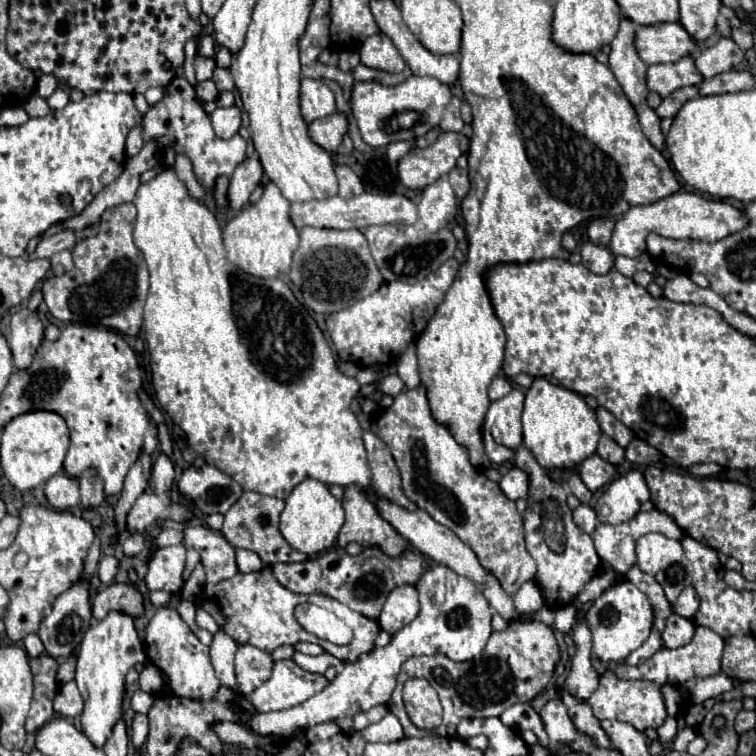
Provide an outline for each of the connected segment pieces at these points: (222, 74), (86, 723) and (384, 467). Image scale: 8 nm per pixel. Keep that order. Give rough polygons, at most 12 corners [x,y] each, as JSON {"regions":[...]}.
{"regions":[[[216,67],[212,81],[218,91],[234,91],[228,69]],[[112,611],[79,645],[82,733],[122,719],[124,677],[146,663],[134,619]],[[364,433],[374,491],[410,511],[400,473],[388,445]]]}

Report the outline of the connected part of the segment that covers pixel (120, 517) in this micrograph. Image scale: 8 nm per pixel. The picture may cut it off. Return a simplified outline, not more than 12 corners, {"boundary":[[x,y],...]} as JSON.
{"boundary":[[140,453],[114,505],[118,535],[132,503],[146,491],[152,459]]}

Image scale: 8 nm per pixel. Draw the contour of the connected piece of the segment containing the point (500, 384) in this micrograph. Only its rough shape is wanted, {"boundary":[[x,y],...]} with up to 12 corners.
{"boundary":[[498,375],[488,389],[492,401],[512,391],[512,383]]}

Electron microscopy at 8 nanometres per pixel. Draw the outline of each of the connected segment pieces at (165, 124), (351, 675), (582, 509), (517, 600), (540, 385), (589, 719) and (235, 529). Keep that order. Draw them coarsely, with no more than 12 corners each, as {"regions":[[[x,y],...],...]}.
{"regions":[[[174,79],[142,117],[144,141],[174,143],[212,191],[247,141],[218,138],[188,83]],[[436,565],[420,613],[324,691],[260,713],[262,737],[386,705],[414,655],[480,655],[492,611],[478,585]],[[590,505],[574,509],[574,523],[588,535],[596,529]],[[528,581],[514,595],[514,609],[532,615],[544,607],[540,587]],[[526,391],[524,446],[548,471],[578,467],[602,433],[582,395]],[[564,695],[570,719],[598,747],[610,747],[600,721],[586,703]],[[254,491],[228,509],[222,535],[266,567],[306,561],[278,529],[284,501]]]}

